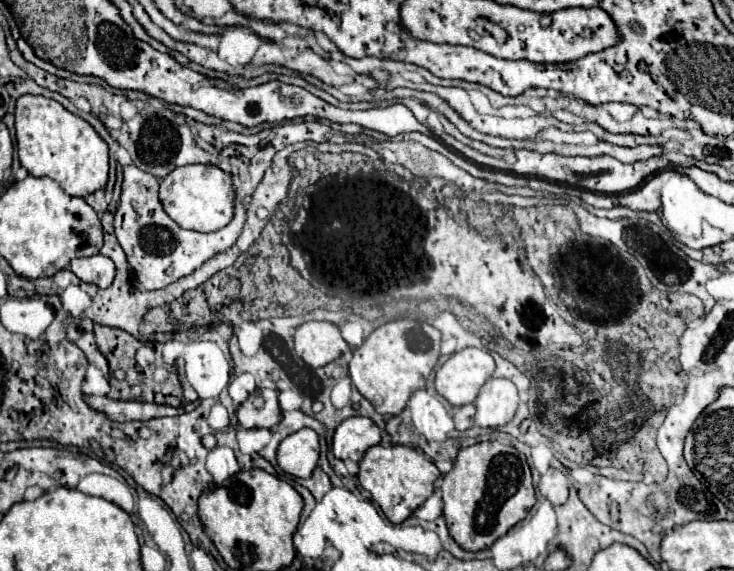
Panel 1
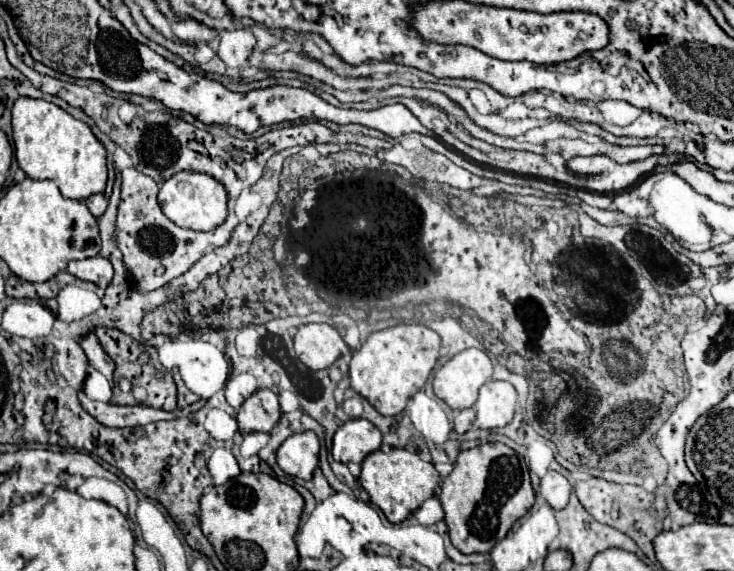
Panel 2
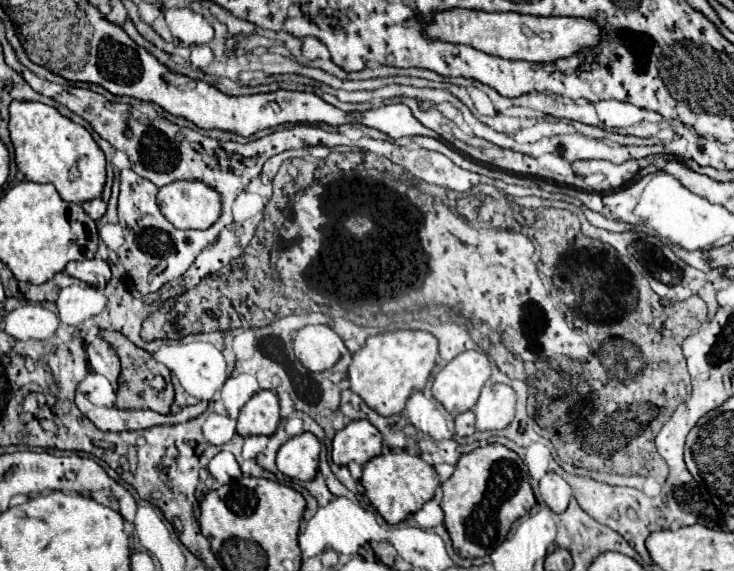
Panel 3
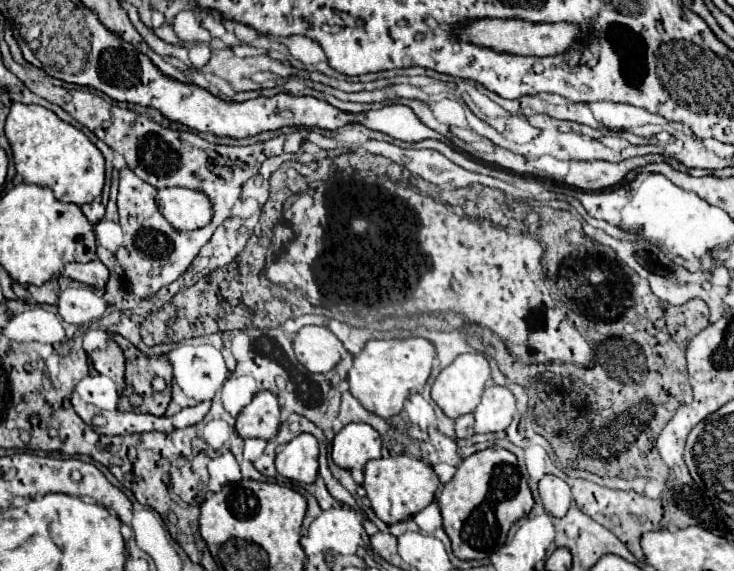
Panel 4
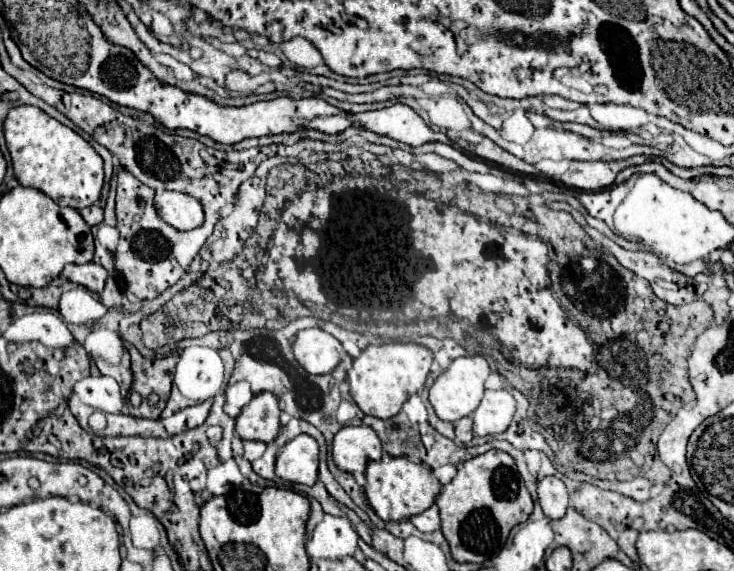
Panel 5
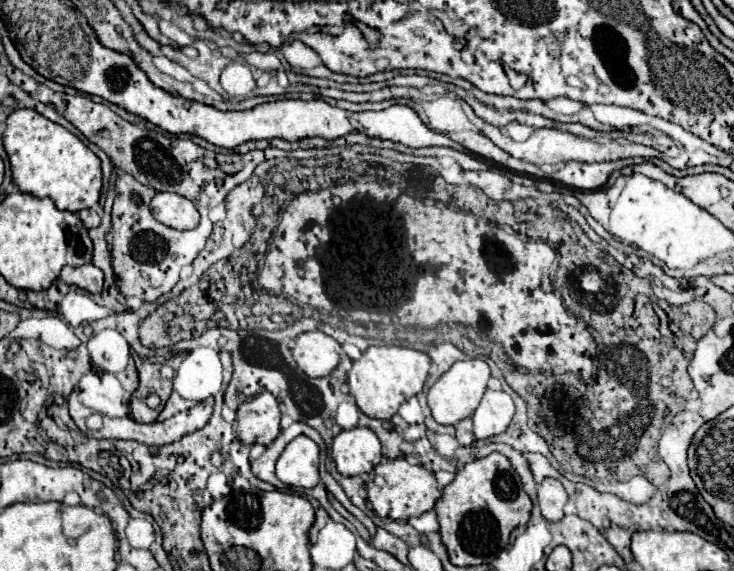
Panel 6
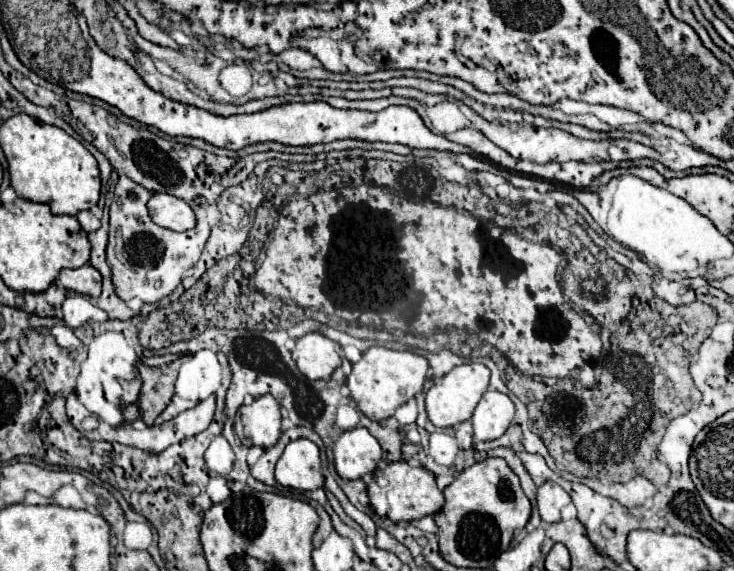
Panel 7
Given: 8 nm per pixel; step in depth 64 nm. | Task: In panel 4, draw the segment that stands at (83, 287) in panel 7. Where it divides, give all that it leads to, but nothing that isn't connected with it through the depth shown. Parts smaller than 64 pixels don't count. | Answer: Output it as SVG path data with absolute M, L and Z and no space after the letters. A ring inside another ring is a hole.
M90 260L90 262L84 262L84 264L82 262L68 264L64 268L64 276L102 290L106 286L106 282L108 282L110 272L108 272L108 268L100 260Z

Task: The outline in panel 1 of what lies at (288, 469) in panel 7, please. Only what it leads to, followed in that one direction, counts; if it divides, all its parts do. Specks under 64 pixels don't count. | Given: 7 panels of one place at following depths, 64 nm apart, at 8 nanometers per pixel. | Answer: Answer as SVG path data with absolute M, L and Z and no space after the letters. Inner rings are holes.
M302 428L286 436L278 446L278 466L292 476L310 478L318 462L318 434L312 428Z

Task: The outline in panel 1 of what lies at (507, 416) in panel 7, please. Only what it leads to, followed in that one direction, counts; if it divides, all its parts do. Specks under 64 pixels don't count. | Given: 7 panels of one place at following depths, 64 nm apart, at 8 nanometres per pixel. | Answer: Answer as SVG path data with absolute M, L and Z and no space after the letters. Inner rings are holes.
M490 378L482 388L476 406L476 424L482 428L500 428L508 424L518 408L518 390L506 378Z

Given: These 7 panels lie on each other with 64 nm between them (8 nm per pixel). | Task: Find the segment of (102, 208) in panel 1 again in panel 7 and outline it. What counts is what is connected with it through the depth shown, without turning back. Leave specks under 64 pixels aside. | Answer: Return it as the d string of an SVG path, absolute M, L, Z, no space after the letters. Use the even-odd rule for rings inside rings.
M84 210L84 212L78 212L76 214L80 226L86 230L86 232L92 232L92 230L98 230L100 228L100 220L90 212L90 210Z

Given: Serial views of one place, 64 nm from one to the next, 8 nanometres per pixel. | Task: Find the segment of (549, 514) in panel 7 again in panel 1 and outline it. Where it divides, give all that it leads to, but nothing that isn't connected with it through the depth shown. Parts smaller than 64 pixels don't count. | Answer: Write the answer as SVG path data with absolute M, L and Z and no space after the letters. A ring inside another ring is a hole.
M548 468L548 472L542 474L542 478L538 482L538 488L556 506L556 504L564 504L568 500L570 482L568 482L568 478L560 470Z

